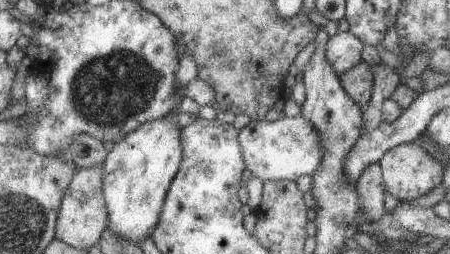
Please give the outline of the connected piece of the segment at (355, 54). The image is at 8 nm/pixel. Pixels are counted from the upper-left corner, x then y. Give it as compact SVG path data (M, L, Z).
M342 27L326 41L325 57L336 74L343 73L360 62L361 48L360 40Z

